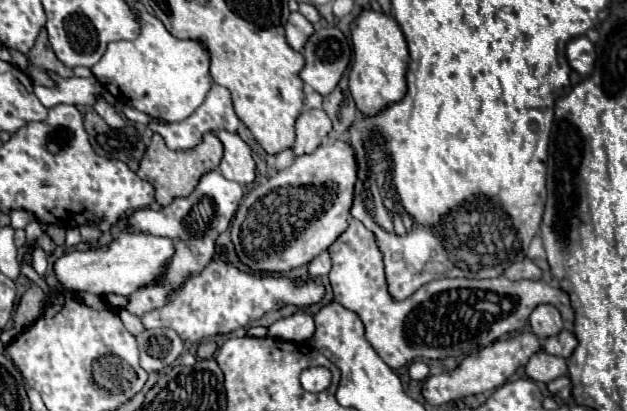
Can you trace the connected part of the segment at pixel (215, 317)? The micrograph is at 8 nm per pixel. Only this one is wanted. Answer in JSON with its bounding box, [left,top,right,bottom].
[143,258,323,342]

